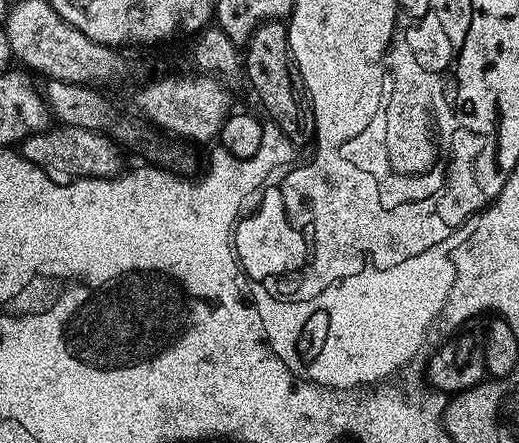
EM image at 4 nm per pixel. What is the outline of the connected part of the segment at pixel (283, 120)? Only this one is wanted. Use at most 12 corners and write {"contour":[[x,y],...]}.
{"contour":[[265,22],[242,56],[268,116],[296,144],[316,124],[283,23]]}

